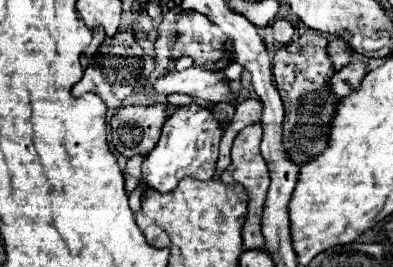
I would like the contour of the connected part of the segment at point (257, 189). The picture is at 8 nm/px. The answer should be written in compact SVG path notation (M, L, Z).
M248 126L244 128L232 146L232 164L228 170L222 172L220 180L222 182L238 182L244 186L246 194L248 194L248 218L246 224L242 228L242 238L244 238L244 250L252 250L252 248L262 248L264 244L264 236L262 236L262 210L264 210L264 202L266 202L266 192L270 186L270 170L268 164L264 162L262 154L260 154L260 142L262 142L262 126Z

